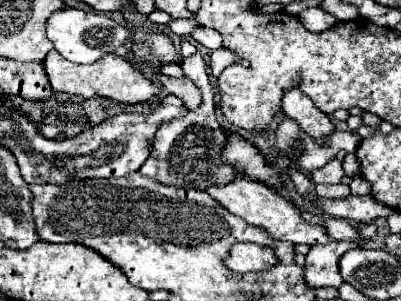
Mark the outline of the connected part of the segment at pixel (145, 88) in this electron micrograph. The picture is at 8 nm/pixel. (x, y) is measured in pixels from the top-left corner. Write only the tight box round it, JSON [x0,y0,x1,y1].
[44,50,160,104]

